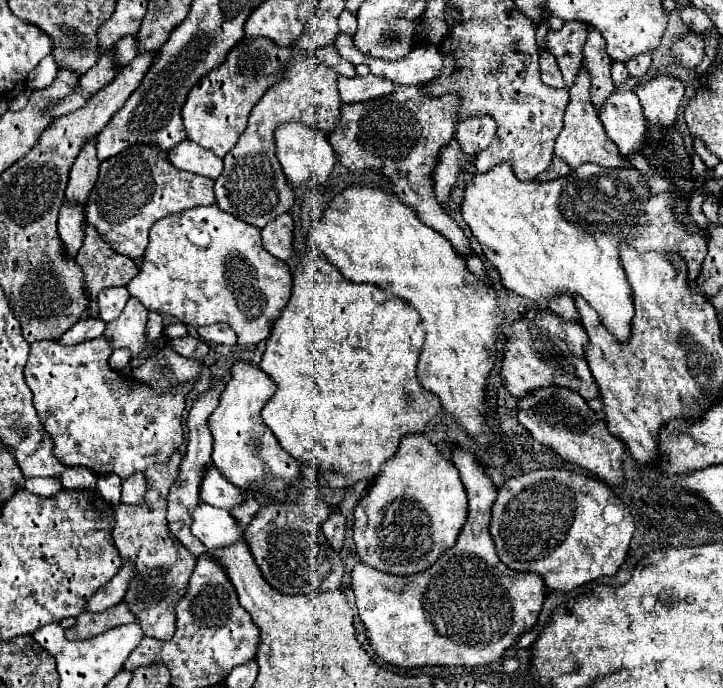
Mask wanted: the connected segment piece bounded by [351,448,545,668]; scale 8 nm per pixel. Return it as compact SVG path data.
M455 448L451 452L451 462L461 474L461 482L469 496L469 518L463 526L457 544L447 550L435 566L413 576L391 576L379 572L363 562L357 562L351 572L351 590L355 594L355 604L359 618L367 628L367 638L375 654L395 666L417 668L417 666L485 666L503 656L519 636L529 632L543 606L545 584L537 574L521 574L507 568L495 552L495 542L489 534L491 506L497 498L497 488L485 474L483 466L477 462L475 454L465 448Z

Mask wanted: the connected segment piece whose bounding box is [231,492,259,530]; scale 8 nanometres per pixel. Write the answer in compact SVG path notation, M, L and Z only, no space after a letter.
M245 492L245 494L247 494L245 504L235 506L235 508L231 510L231 514L237 518L237 522L239 522L241 530L245 530L245 528L247 528L247 524L251 522L251 518L255 516L255 512L259 510L259 502L253 498L253 492Z

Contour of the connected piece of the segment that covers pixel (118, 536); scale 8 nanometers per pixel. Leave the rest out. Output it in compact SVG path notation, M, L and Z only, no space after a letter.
M173 452L167 464L155 464L145 470L147 474L147 494L142 505L115 505L117 526L113 530L113 542L121 556L121 562L131 562L135 566L135 576L123 602L135 614L135 622L141 626L145 636L155 640L171 640L175 632L175 606L179 598L187 592L187 582L193 574L197 558L177 542L177 538L167 528L167 494L179 476L179 466L183 452Z

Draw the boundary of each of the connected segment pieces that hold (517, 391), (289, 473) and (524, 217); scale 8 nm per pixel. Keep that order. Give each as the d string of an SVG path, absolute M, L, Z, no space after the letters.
M527 308L523 318L515 320L511 334L503 344L503 386L511 396L521 396L521 388L531 390L539 386L565 386L575 390L581 398L591 400L599 396L597 384L585 360L583 346L587 334L579 322L567 322L563 316L553 314L549 308Z
M251 362L233 366L233 378L221 394L219 406L209 416L209 430L213 434L213 466L239 490L253 490L255 494L277 496L273 492L287 492L289 486L303 480L307 462L299 462L285 452L261 418L261 408L275 392L275 382Z
M497 164L493 170L473 174L463 192L461 216L481 244L485 258L499 272L503 288L519 296L527 296L533 302L549 302L559 292L579 294L599 312L605 328L611 330L619 342L627 342L631 336L633 296L625 270L619 262L619 246L627 244L641 254L651 250L661 254L681 254L687 262L689 278L699 276L701 262L707 254L707 240L701 234L689 234L687 228L677 222L675 214L671 212L673 202L673 194L659 194L649 198L649 192L635 168L613 170L597 164L583 164L565 178L551 182L521 182L509 164Z

